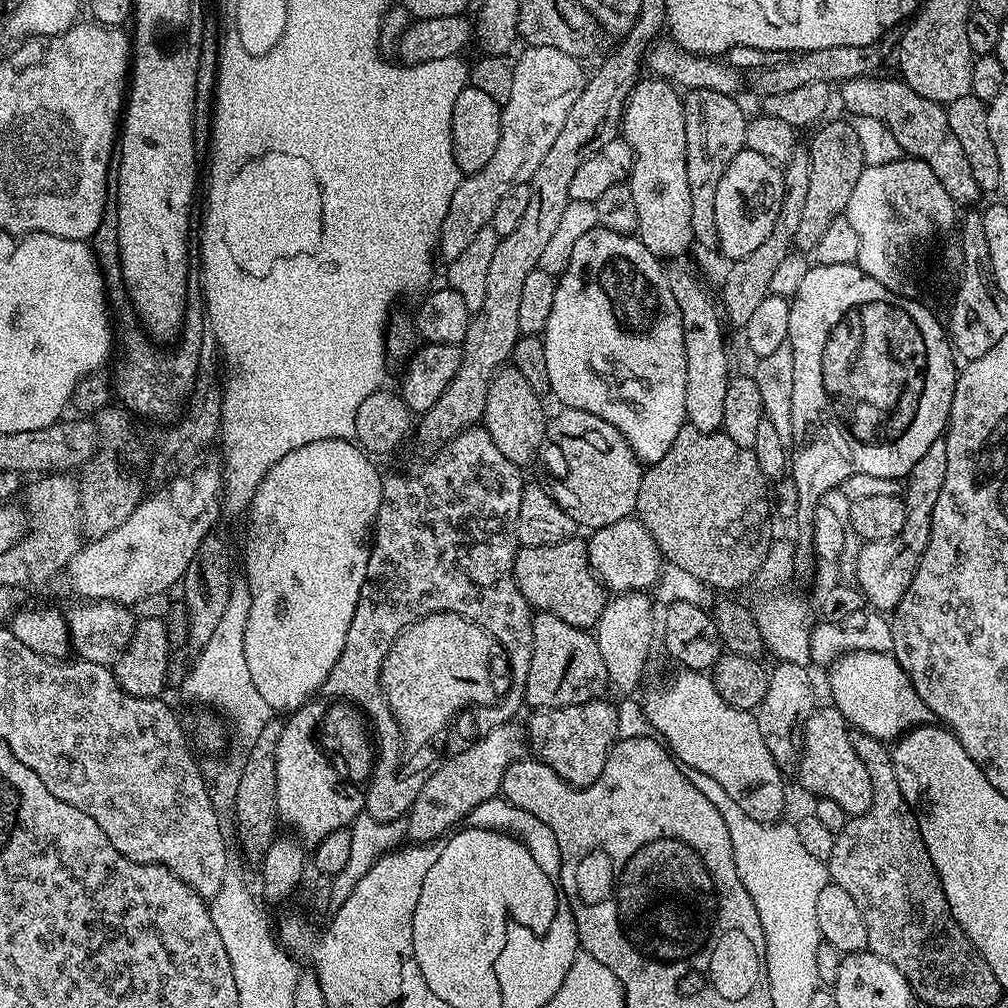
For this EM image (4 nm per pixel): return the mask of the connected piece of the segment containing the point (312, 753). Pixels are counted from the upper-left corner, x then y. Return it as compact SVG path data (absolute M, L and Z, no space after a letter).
M316 703L302 705L284 720L276 755L276 810L279 819L297 828L300 831L299 839L308 846L319 844L322 838L337 832L339 828L348 828L355 817L365 811L365 793L355 783L345 782L338 768L336 773L335 766L324 757L325 749L318 739L318 729L324 720L326 708L324 704Z

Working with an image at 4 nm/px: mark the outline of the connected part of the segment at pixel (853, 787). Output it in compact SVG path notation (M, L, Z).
M835 706L827 707L817 707L804 727L804 747L800 750L800 763L798 765L800 784L806 791L813 792L813 797L830 798L834 802L838 802L838 806L842 806L842 810L846 810L849 817L861 816L863 812L870 810L870 798L872 797L870 774L866 774L866 766L862 766L858 754L854 754L854 746L850 746L848 721Z

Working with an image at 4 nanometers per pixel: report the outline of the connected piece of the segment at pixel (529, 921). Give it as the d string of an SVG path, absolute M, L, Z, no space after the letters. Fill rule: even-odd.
M463 828L453 831L443 841L442 858L434 862L434 866L438 866L434 872L442 870L440 874L446 874L444 922L452 922L452 926L448 926L448 952L440 956L444 956L444 968L450 964L452 990L448 992L462 992L464 998L480 1002L494 1002L501 998L495 963L506 946L508 930L514 922L520 922L520 928L532 926L536 930L549 924L554 882L542 872L526 844L515 835L495 828ZM450 942L454 950L450 950Z

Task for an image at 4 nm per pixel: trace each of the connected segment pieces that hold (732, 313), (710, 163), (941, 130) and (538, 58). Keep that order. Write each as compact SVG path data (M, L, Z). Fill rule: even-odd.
M797 150L787 164L783 165L782 171L784 173L782 206L778 210L778 222L774 222L774 230L770 238L764 239L762 246L757 246L751 254L746 254L746 258L731 261L727 265L728 273L724 276L724 289L721 290L720 296L718 292L718 300L729 325L732 323L742 326L750 322L752 313L762 303L762 298L770 295L770 282L775 268L782 263L782 258L786 258L788 252L793 251L798 234L798 221L802 215L802 205L806 202L806 193L810 184L807 151Z
M691 89L683 97L686 118L686 182L690 182L690 226L692 239L704 248L719 249L718 221L714 215L714 197L726 166L744 148L749 117L744 116L736 96L718 94L718 90Z
M873 74L848 80L839 85L838 100L844 103L844 108L852 112L853 117L869 116L878 118L894 134L894 142L898 142L901 153L905 157L921 160L934 170L938 182L942 182L946 194L957 206L972 206L976 199L982 196L978 182L974 182L974 174L970 171L970 161L954 130L950 130L948 109L937 101L930 101L911 89L900 78L895 80L879 80L879 75Z
M528 46L523 50L525 52L520 57L517 55L514 60L514 87L510 89L510 98L500 109L500 137L494 155L490 157L490 162L486 162L486 166L482 166L482 170L467 173L457 183L454 198L448 200L438 245L439 255L444 255L445 261L451 262L458 258L458 254L465 252L466 246L470 246L470 242L478 235L478 230L491 225L498 202L502 202L502 198L506 198L514 186L531 181L534 170L542 166L542 158L546 158L550 146L554 146L554 141L558 139L558 133L566 122L566 114L570 114L570 106L574 106L574 98L578 98L584 89L586 71L577 57L562 54L562 50L554 50L554 46Z

